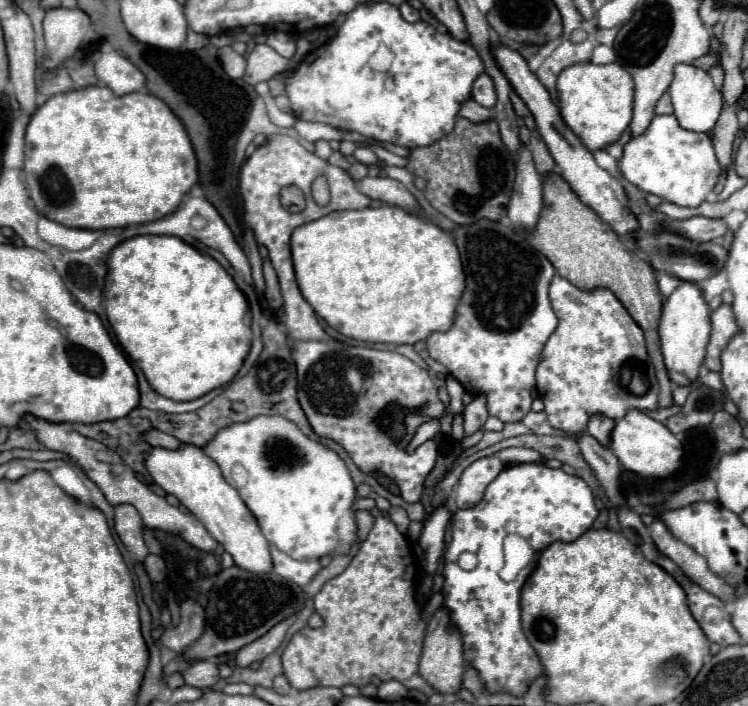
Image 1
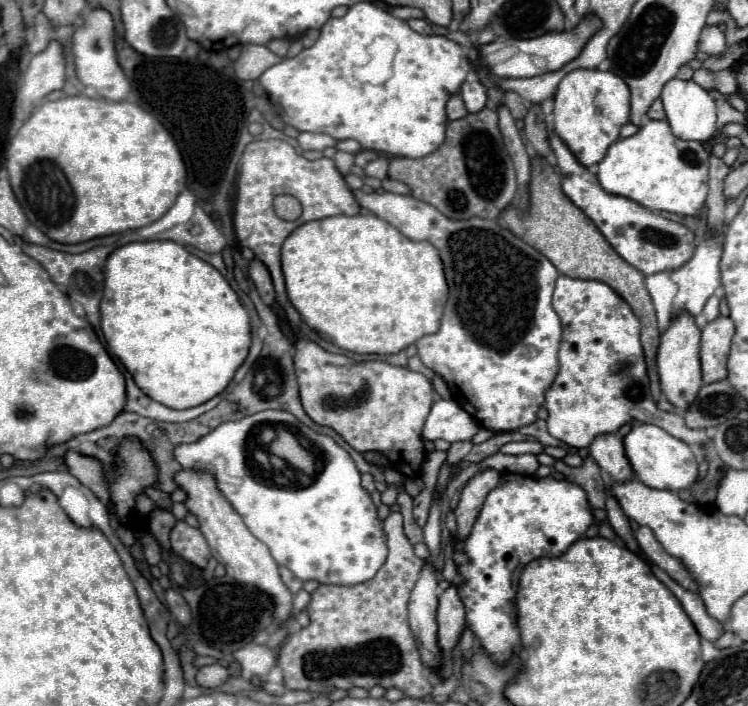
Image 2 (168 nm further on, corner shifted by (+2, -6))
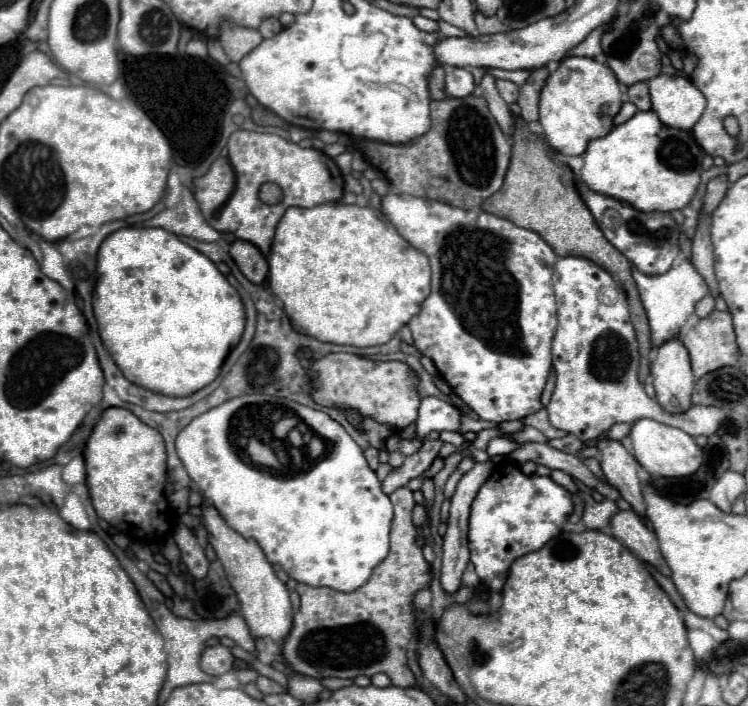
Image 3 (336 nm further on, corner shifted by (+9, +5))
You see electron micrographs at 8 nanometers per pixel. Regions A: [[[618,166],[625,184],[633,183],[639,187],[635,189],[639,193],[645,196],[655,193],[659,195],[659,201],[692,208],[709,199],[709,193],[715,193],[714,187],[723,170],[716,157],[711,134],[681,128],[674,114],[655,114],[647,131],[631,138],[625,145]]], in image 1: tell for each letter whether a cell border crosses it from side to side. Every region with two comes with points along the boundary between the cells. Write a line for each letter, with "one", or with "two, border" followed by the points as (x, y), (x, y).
A: one

